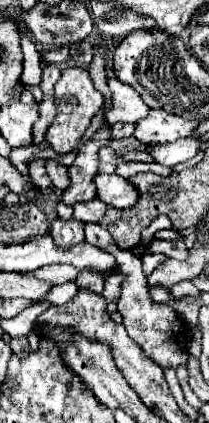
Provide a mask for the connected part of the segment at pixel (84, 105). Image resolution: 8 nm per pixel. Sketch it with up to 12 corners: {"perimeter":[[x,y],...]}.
{"perimeter":[[80,67],[56,83],[46,143],[58,155],[78,147],[104,97]]}

